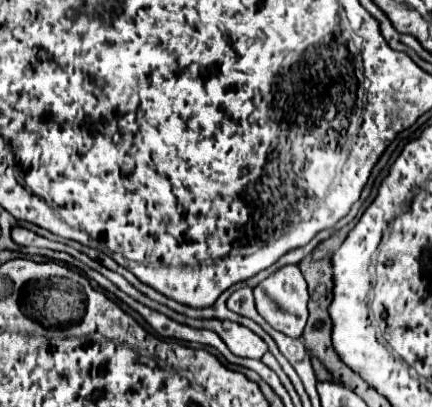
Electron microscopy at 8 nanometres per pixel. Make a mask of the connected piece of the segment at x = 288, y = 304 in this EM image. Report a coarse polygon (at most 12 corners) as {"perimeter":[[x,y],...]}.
{"perimeter":[[286,264],[254,288],[260,316],[300,338],[308,320],[306,280]]}

